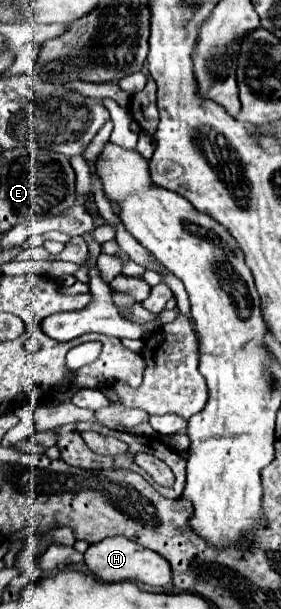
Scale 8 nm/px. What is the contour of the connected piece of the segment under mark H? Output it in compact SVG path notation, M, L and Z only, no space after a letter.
M114 536L114 538L104 538L104 542L90 544L90 548L84 554L84 562L90 568L92 574L102 578L104 582L142 582L154 588L164 588L172 582L172 568L168 560L164 560L160 554L124 538L124 536Z

